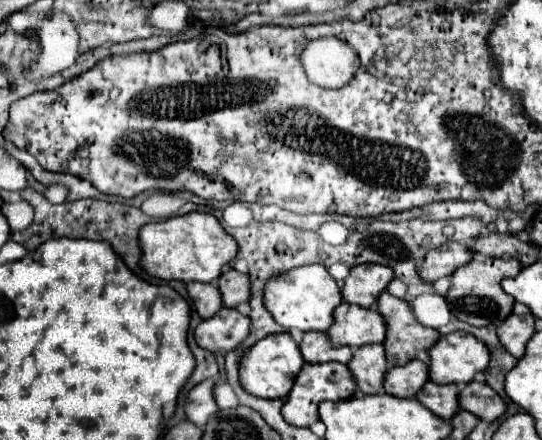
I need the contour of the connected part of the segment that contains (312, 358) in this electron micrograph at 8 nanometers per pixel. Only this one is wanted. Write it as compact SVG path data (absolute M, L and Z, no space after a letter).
M305 332L299 348L305 362L309 364L321 364L321 362L349 364L353 356L353 348L331 348L331 340L327 340L327 332Z

